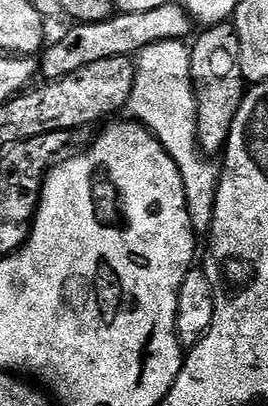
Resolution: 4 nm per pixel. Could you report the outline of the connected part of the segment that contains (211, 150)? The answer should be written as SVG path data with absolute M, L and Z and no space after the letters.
M232 22L221 23L218 26L202 30L200 34L201 37L190 48L193 92L197 98L197 145L206 156L220 156L229 143L231 125L239 113L241 102L245 99L247 84L241 72L241 64L237 60L239 41L236 26Z

